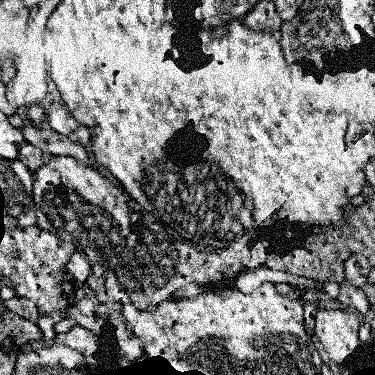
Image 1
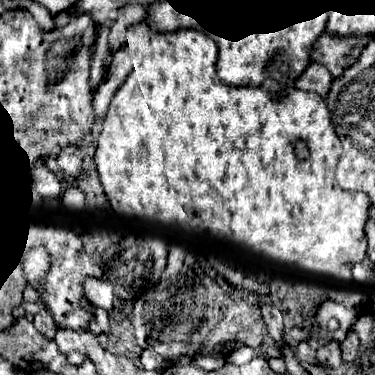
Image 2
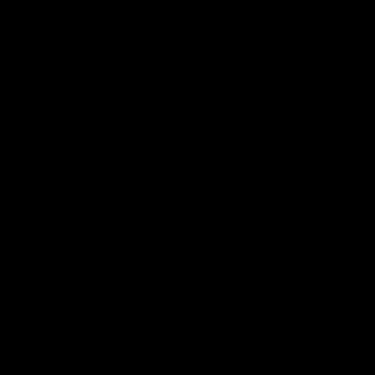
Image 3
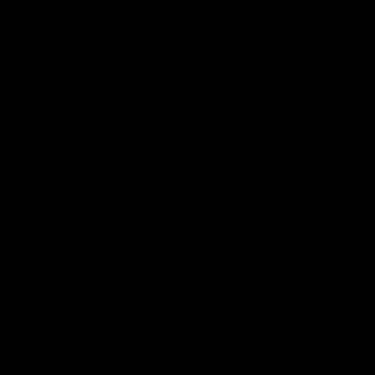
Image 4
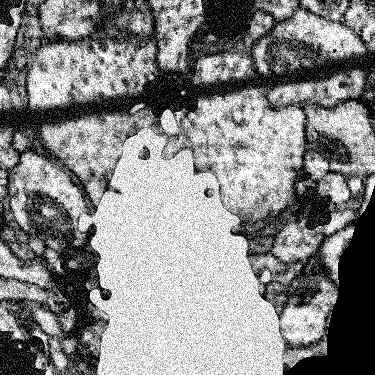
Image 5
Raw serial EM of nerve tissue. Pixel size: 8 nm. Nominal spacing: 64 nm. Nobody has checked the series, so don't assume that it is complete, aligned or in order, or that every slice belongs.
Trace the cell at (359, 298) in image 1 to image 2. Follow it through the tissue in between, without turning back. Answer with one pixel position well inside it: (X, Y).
(329, 355)

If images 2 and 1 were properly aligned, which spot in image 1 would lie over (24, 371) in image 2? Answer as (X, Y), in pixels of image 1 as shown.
(8, 352)

